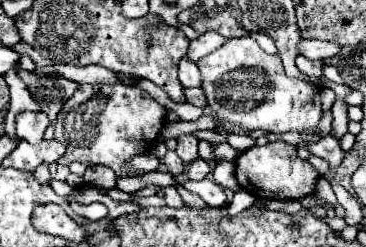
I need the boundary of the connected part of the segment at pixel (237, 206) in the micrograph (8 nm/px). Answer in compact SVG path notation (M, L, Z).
M241 189L241 191L237 191L233 195L233 199L231 199L231 203L229 203L229 207L227 207L227 211L223 215L239 215L241 211L249 209L255 201L257 201L257 197L251 197L251 193Z

